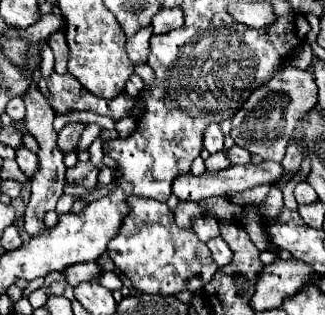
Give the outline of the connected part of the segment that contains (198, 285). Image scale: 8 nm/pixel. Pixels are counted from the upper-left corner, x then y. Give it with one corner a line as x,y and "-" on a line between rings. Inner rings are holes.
129,197
131,213
125,217
119,235
109,241
107,255
125,273
131,283
143,293
175,295
179,291
199,291
203,289
215,271
217,263
211,259
211,251
201,243
191,229
179,229
175,225
173,213
167,203
157,199

